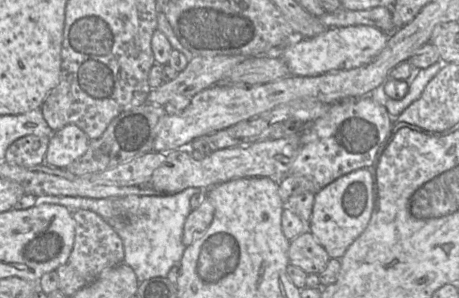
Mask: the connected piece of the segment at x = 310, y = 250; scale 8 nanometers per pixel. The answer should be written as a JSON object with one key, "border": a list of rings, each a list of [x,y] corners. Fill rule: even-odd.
{"border":[[[309,230],[290,241],[288,249],[289,264],[301,268],[307,274],[321,273],[330,257],[324,247]]]}

